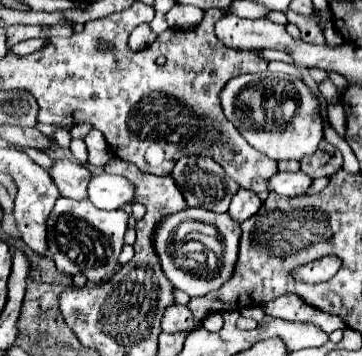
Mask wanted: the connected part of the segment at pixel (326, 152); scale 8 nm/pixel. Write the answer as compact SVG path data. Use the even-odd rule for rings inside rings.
M323 139L319 149L313 155L303 157L299 163L301 163L299 171L309 175L311 179L333 177L333 173L337 173L343 167L343 157L337 147L333 147L329 141Z

